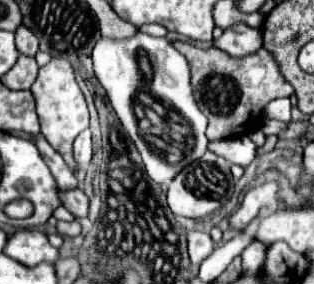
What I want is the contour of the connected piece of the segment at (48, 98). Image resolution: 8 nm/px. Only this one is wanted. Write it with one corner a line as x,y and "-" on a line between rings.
52,57
48,65
40,67
38,81
32,85
32,95
36,99
36,113
40,117
40,127
44,139
66,159
66,163
76,169
72,157
72,143
88,127
88,107
84,95
76,83
74,67
62,57

